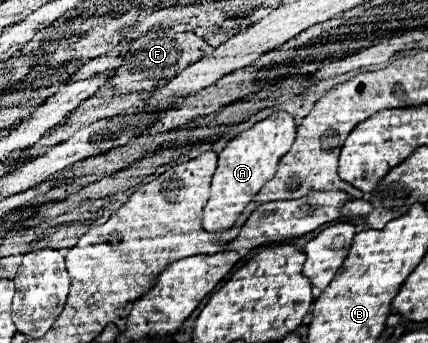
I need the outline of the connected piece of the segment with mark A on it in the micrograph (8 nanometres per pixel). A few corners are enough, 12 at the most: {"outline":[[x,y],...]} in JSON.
{"outline":[[273,112],[219,152],[207,232],[227,230],[277,172],[295,120]]}

